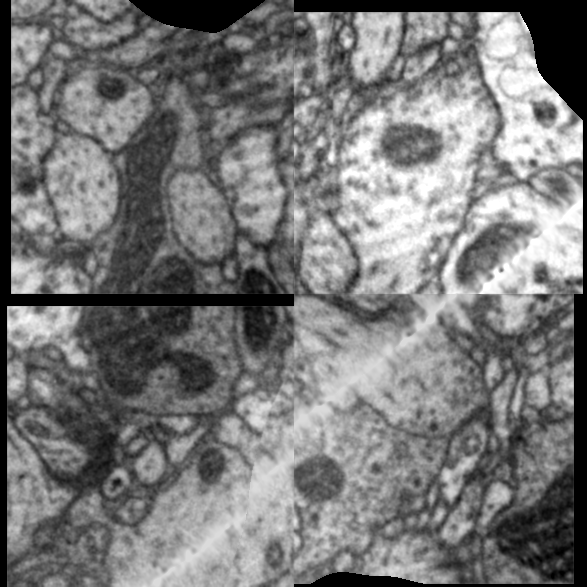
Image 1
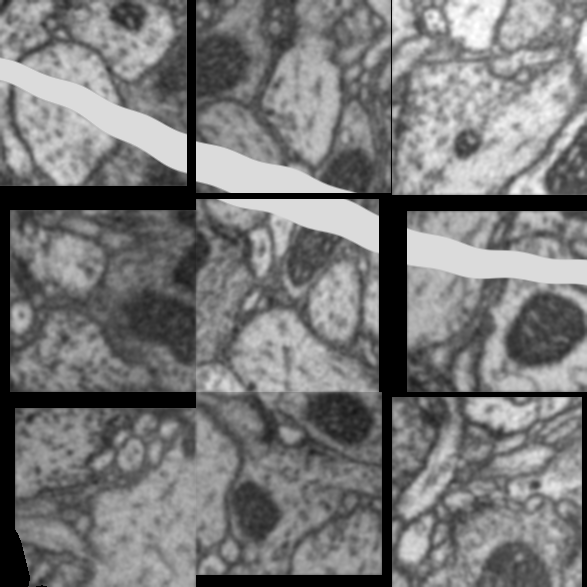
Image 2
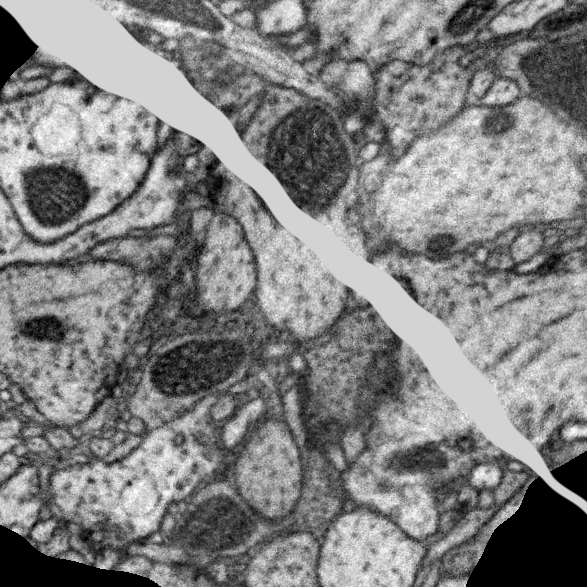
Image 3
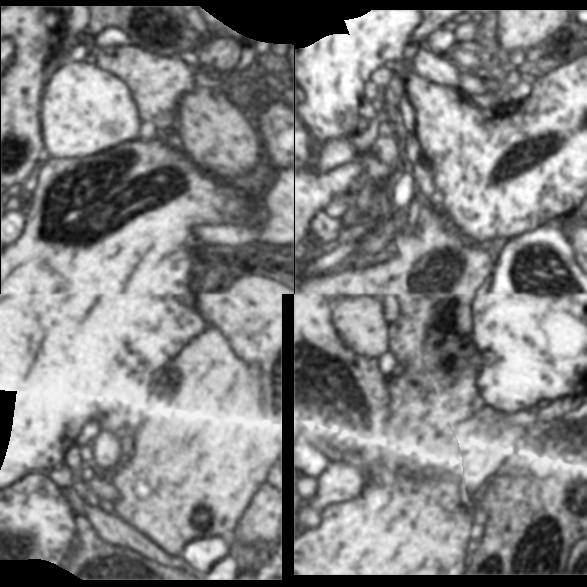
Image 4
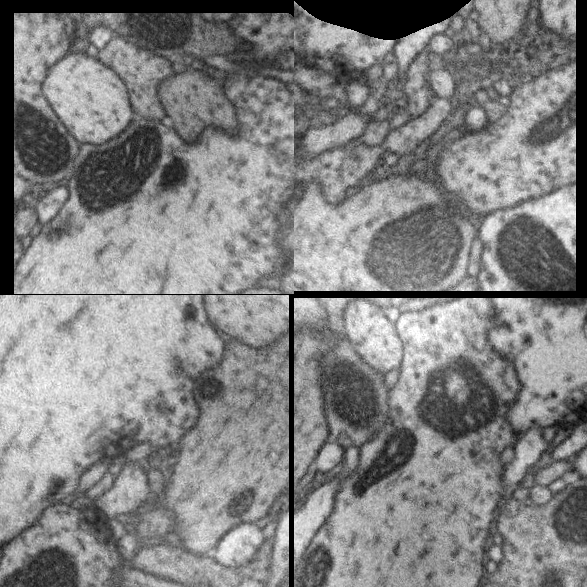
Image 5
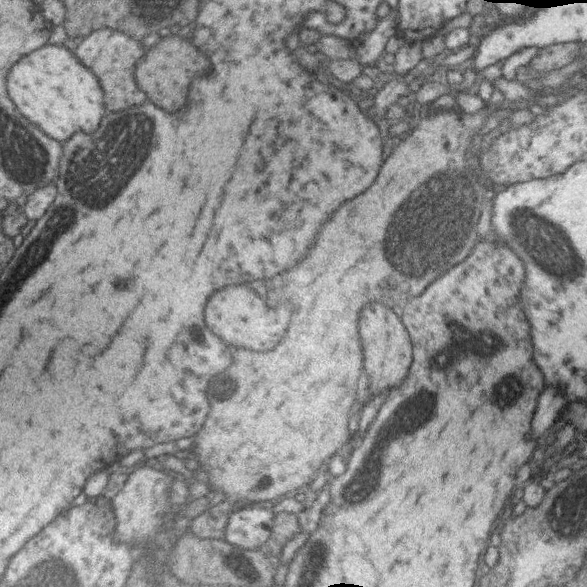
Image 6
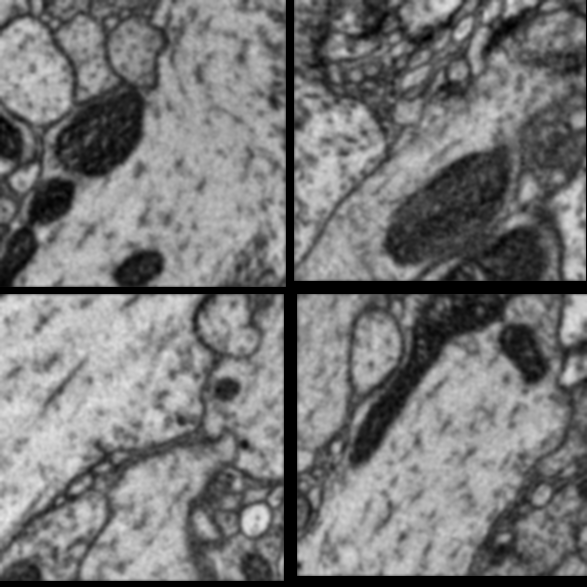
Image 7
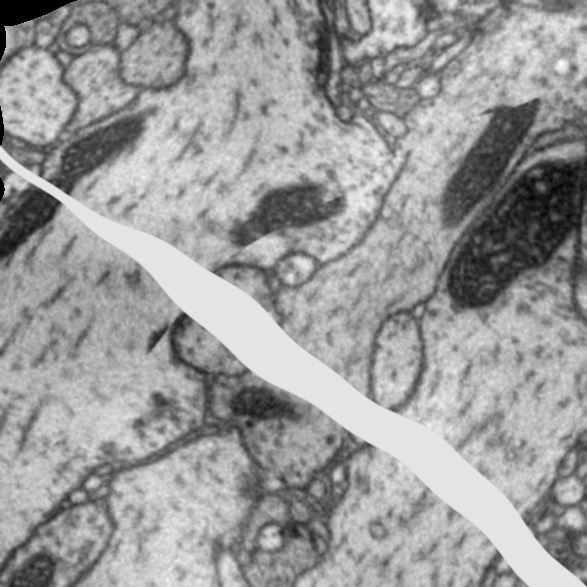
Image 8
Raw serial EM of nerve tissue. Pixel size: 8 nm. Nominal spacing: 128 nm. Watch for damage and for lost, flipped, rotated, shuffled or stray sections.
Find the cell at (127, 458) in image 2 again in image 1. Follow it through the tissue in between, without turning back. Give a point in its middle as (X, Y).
(148, 466)

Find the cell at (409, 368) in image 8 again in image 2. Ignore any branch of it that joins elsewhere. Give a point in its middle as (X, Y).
(333, 301)

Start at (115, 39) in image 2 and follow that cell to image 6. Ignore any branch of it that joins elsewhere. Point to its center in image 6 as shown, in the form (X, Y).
(112, 57)

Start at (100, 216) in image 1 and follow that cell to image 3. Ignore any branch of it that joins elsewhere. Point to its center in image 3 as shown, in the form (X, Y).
(368, 565)

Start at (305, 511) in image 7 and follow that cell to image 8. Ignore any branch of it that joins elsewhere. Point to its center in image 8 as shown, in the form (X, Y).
(268, 580)

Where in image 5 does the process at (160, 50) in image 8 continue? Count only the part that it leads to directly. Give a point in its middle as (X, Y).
(191, 99)

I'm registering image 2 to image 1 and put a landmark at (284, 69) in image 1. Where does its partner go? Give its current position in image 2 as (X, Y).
(340, 20)

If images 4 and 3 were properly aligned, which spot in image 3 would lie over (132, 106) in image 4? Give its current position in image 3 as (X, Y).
(327, 564)

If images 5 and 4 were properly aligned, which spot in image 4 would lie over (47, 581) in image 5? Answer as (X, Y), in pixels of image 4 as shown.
(29, 540)

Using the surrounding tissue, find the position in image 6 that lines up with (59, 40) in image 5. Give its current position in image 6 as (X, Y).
(34, 45)

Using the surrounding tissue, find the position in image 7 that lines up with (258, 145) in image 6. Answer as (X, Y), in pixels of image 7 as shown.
(253, 136)

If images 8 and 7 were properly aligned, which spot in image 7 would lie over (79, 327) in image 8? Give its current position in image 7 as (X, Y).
(120, 299)

